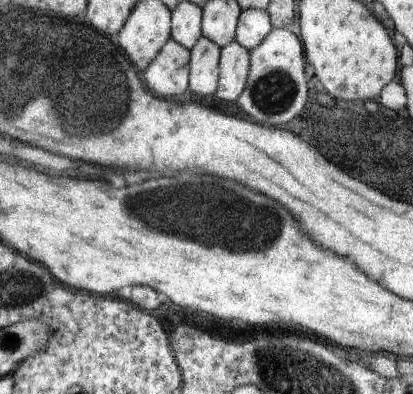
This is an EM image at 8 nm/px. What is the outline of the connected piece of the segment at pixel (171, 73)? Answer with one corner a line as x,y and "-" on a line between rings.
173,38
143,72
148,88
164,98
185,94
190,89
191,74
192,52

